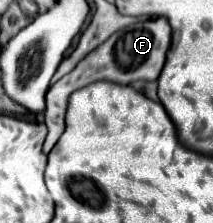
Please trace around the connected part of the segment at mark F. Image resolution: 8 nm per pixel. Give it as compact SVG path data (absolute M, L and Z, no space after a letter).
M155 17L147 21L133 23L117 33L113 33L105 43L101 43L95 51L91 51L85 59L77 63L77 67L61 77L55 85L47 91L47 111L45 111L45 125L47 125L47 137L43 143L43 153L49 153L57 139L61 137L65 129L65 111L67 111L67 99L73 91L95 83L95 81L113 81L121 85L129 85L133 81L155 81L163 69L165 53L171 45L171 27L165 17Z

